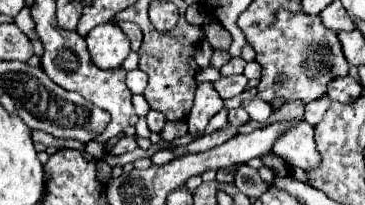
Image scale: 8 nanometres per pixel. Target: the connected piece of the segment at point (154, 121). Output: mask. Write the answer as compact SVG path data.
M149 110L147 112L147 116L145 116L145 120L147 120L147 126L149 126L149 130L151 132L161 132L161 128L165 126L165 116L161 114L161 112L157 112L157 110Z

